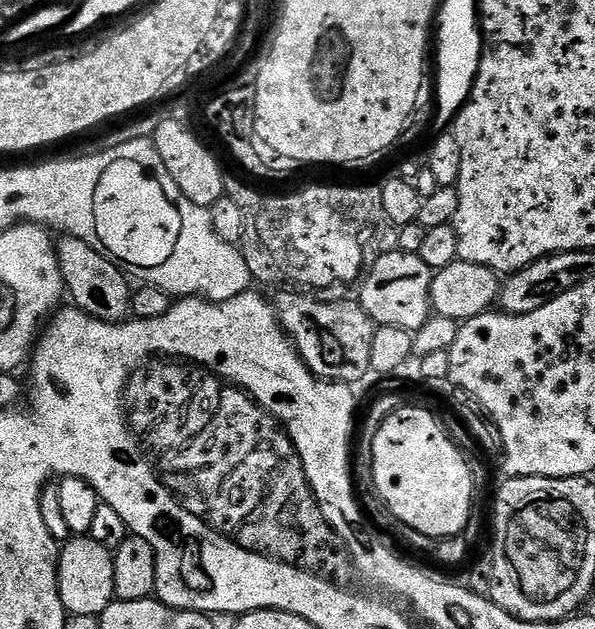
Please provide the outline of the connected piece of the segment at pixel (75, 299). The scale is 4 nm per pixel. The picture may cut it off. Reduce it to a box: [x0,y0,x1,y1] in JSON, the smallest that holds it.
[55,234,133,324]

